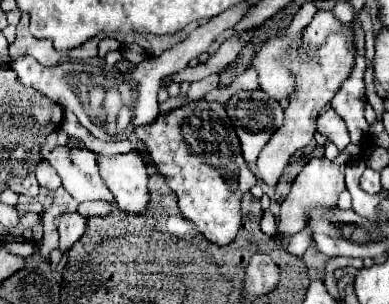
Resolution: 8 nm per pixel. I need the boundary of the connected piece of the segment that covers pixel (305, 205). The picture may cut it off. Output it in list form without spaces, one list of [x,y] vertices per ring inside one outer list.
[[[361,141],[361,143],[351,143],[347,145],[333,161],[329,161],[327,157],[313,157],[309,159],[309,163],[303,167],[303,171],[295,177],[293,185],[291,185],[291,191],[289,195],[285,197],[285,201],[281,203],[281,213],[279,213],[279,229],[277,233],[279,235],[291,235],[291,233],[297,233],[305,227],[307,223],[307,213],[311,209],[321,209],[321,207],[335,207],[337,205],[337,197],[339,193],[345,189],[345,179],[343,179],[343,173],[345,173],[345,165],[357,157],[361,157],[365,153],[365,149],[371,147],[371,141]]]

